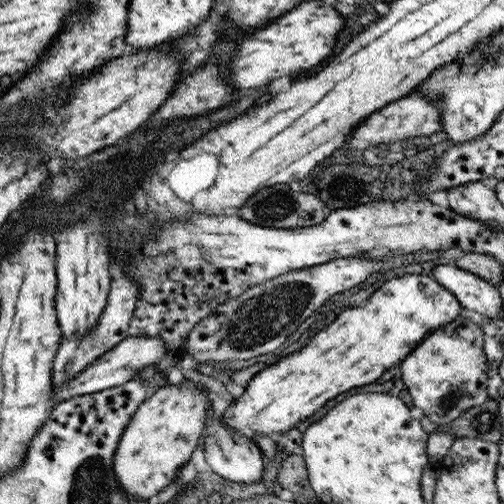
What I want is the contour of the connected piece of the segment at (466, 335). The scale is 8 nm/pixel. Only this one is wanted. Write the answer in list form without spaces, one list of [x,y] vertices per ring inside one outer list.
[[[458,315],[448,324],[436,327],[429,335],[422,338],[400,364],[402,380],[410,393],[413,406],[423,410],[424,414],[437,425],[450,424],[464,411],[480,406],[488,400],[487,380],[490,365],[483,349],[484,337],[484,331],[479,324]]]

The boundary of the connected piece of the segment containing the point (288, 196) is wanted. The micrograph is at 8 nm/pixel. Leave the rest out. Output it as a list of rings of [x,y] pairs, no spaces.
[[[276,184],[275,186],[262,188],[262,190],[252,194],[250,198],[240,208],[240,219],[250,222],[262,228],[294,229],[307,228],[322,224],[328,216],[324,210],[324,204],[312,196],[312,194],[302,194],[302,189],[294,192],[290,184]]]

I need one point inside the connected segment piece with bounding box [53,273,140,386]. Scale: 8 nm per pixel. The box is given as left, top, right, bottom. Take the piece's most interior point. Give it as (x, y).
(75, 354)

